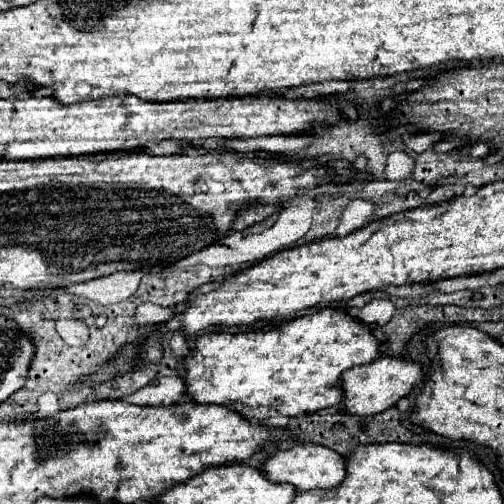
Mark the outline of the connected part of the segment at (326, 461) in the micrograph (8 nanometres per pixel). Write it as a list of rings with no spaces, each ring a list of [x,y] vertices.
[[[294,442],[292,446],[278,450],[258,470],[276,484],[292,484],[298,492],[308,492],[314,488],[334,488],[346,476],[344,456],[336,454],[334,450],[322,444],[312,444],[312,442]]]

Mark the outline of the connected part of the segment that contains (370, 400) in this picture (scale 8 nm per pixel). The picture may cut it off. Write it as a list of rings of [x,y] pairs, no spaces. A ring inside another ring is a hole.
[[[380,356],[370,364],[356,366],[346,370],[346,374],[340,378],[342,392],[344,392],[344,406],[342,412],[350,416],[372,416],[378,412],[384,412],[386,408],[392,408],[400,398],[404,398],[418,382],[422,382],[422,366],[400,360],[400,358],[388,358]]]

